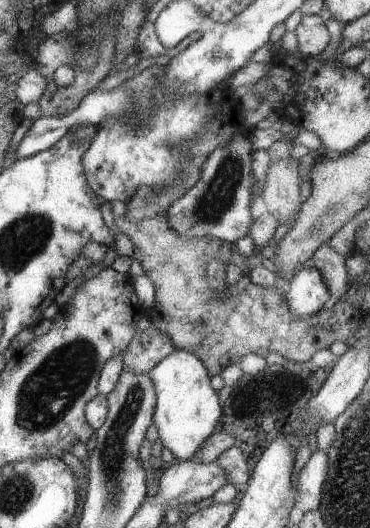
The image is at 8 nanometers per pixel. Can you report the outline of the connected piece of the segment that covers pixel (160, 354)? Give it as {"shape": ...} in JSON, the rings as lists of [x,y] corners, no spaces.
{"shape":[[[154,326],[137,331],[123,354],[123,371],[148,373],[175,348],[172,339]]]}

